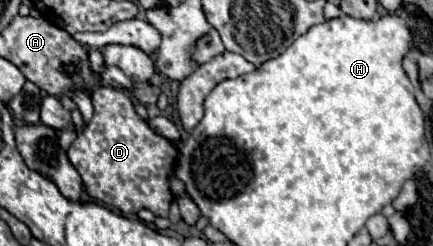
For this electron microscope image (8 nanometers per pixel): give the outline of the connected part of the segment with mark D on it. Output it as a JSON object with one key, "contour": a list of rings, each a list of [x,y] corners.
{"contour":[[[101,85],[91,93],[91,99],[95,109],[93,119],[67,151],[87,193],[119,209],[125,217],[133,217],[141,207],[153,211],[157,217],[167,217],[171,201],[169,175],[179,159],[177,147],[169,139],[157,135],[147,121],[135,113],[133,101],[121,89]]]}

